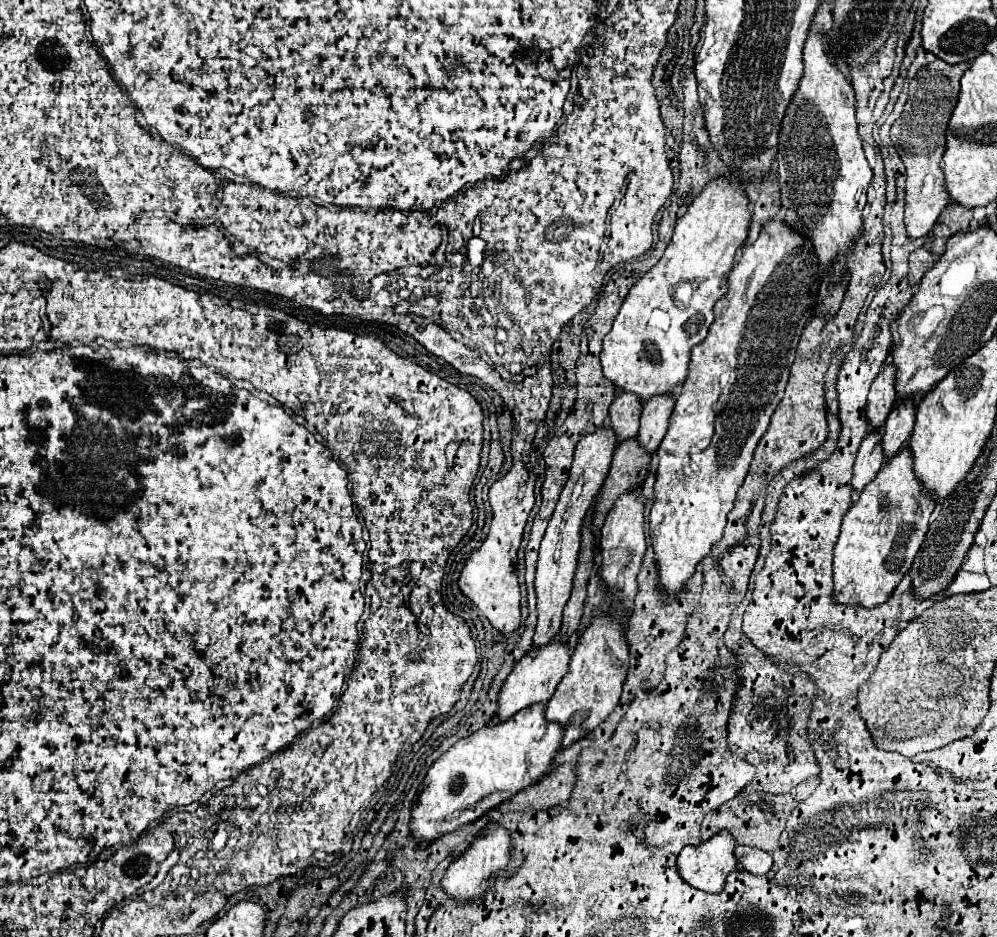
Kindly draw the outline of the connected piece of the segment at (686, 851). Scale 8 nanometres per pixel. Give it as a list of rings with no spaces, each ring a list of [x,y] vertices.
[[[718,831],[714,837],[700,845],[686,845],[678,855],[678,871],[684,881],[688,881],[692,887],[706,891],[706,893],[720,893],[724,889],[726,877],[738,867],[738,859],[734,855],[736,849],[736,837],[730,831]]]

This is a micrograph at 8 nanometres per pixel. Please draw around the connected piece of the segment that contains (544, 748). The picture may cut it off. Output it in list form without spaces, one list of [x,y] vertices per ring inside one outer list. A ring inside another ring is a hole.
[[[532,705],[508,721],[488,725],[454,743],[428,769],[418,801],[410,811],[410,837],[416,843],[434,843],[462,825],[474,823],[528,785],[538,783],[560,751],[562,729],[544,719],[544,707]]]

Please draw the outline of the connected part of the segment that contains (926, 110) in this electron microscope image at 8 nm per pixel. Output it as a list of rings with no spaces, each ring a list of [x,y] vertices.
[[[936,59],[922,67],[916,77],[910,81],[908,101],[904,107],[902,117],[892,125],[890,139],[900,153],[904,165],[906,165],[906,211],[904,211],[904,223],[910,237],[922,237],[932,231],[932,225],[936,223],[942,209],[948,205],[950,195],[946,191],[944,171],[940,167],[942,155],[946,153],[946,127],[952,117],[954,105],[958,101],[960,93],[960,77],[968,69],[968,63],[950,65],[942,59]]]

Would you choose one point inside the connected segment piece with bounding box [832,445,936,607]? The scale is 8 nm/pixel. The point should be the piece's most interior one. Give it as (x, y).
(881, 533)

